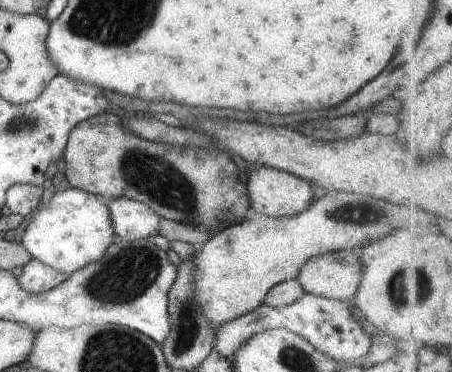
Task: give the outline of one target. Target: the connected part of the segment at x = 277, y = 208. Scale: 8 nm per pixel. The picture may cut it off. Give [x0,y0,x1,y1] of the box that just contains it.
[244,167,315,218]

